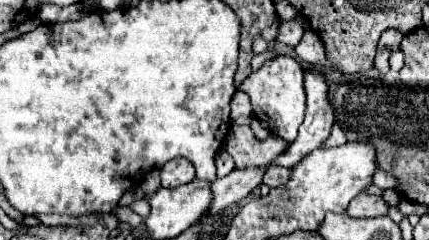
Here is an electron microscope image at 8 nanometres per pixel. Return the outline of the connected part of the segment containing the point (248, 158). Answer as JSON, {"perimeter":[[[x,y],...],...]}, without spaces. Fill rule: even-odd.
{"perimeter":[[[245,125],[229,129],[223,149],[235,159],[235,165],[239,169],[245,169],[269,165],[285,149],[285,145],[287,143],[273,133],[265,141],[257,141],[253,131]]]}

